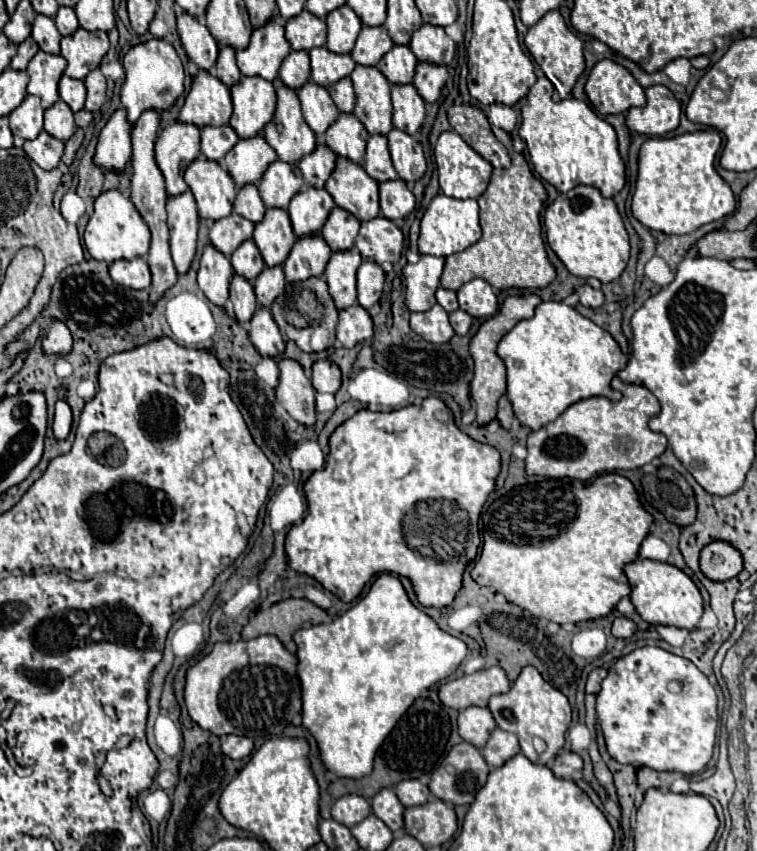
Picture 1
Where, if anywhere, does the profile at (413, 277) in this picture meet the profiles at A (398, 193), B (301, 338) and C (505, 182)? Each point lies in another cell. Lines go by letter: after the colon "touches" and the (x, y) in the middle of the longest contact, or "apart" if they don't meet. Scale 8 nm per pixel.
A: apart
B: apart
C: touches (442, 271)

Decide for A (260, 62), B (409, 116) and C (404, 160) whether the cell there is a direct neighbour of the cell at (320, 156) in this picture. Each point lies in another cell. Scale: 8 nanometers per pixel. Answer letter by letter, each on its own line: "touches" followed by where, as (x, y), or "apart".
A: apart
B: apart
C: apart

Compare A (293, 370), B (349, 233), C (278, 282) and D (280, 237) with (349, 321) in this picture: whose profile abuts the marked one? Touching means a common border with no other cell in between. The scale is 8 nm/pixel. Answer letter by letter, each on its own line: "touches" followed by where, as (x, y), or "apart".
A: apart
B: apart
C: apart
D: apart

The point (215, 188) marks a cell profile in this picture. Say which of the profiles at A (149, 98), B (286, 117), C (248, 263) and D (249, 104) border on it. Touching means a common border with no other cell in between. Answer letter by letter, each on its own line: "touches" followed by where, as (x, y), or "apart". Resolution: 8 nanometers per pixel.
A: apart
B: apart
C: apart
D: apart

